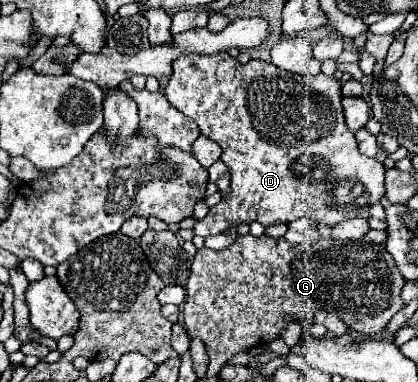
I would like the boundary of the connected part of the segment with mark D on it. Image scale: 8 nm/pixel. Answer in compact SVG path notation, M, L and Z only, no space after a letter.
M185 53L173 61L173 73L165 87L165 95L173 107L195 119L205 137L213 139L223 149L221 161L231 171L229 199L221 199L209 209L207 217L193 227L195 235L217 235L231 225L251 221L259 221L267 227L273 223L291 223L299 217L311 217L325 225L337 225L353 217L367 219L369 207L379 203L385 195L385 167L377 159L357 151L355 135L347 129L343 119L341 81L335 77L323 73L315 77L295 75L259 59L251 59L243 65L229 53Z

